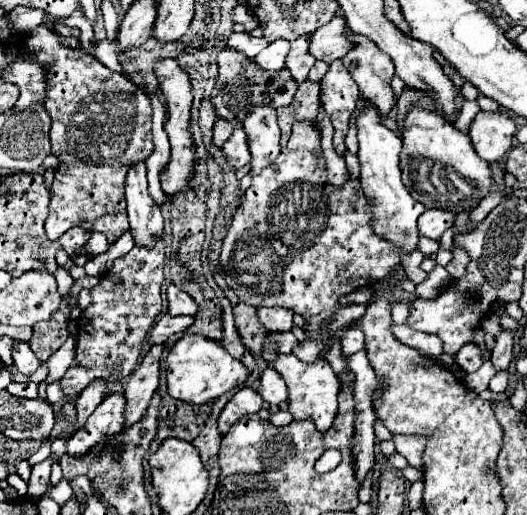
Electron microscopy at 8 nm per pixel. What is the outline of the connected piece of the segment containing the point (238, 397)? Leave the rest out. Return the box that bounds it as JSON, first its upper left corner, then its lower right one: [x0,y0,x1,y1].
[218,387,262,435]

